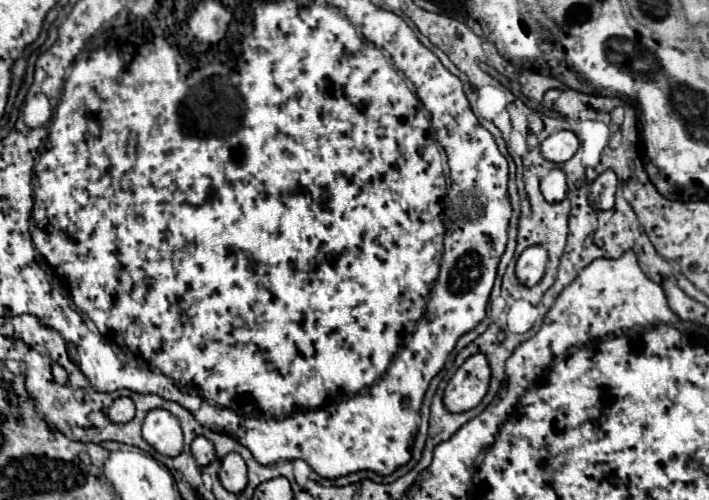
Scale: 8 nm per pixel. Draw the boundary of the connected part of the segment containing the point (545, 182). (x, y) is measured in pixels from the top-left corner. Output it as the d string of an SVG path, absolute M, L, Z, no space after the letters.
M552 168L542 180L540 180L540 190L546 198L546 202L562 202L568 194L568 184L566 184L566 174L560 168Z

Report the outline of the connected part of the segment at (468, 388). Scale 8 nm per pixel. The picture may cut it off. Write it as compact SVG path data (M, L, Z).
M472 354L450 378L444 390L444 406L450 412L464 412L482 402L490 384L490 364L484 354Z

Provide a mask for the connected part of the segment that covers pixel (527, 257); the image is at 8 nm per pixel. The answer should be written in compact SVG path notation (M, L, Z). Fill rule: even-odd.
M542 244L530 246L526 248L518 262L516 262L516 276L524 286L534 286L540 282L540 278L544 276L544 268L548 262L548 254L546 248Z

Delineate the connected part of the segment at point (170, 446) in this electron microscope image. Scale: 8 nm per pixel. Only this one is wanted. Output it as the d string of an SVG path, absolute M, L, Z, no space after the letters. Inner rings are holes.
M150 410L142 424L144 440L164 456L178 456L182 452L182 430L178 418L168 410Z

